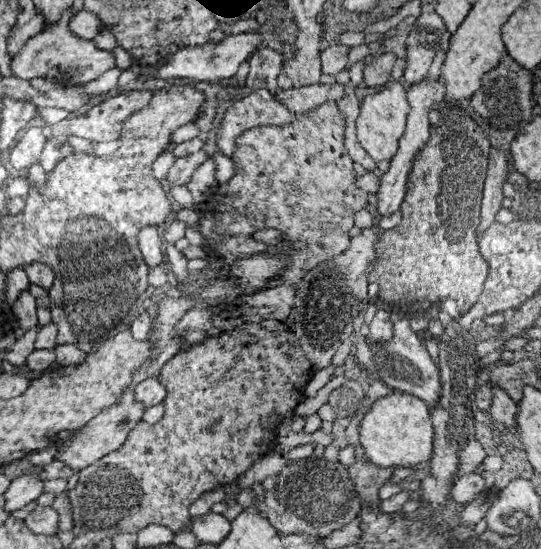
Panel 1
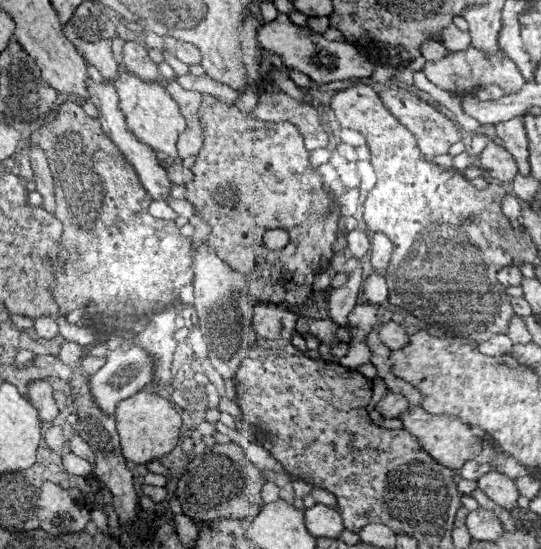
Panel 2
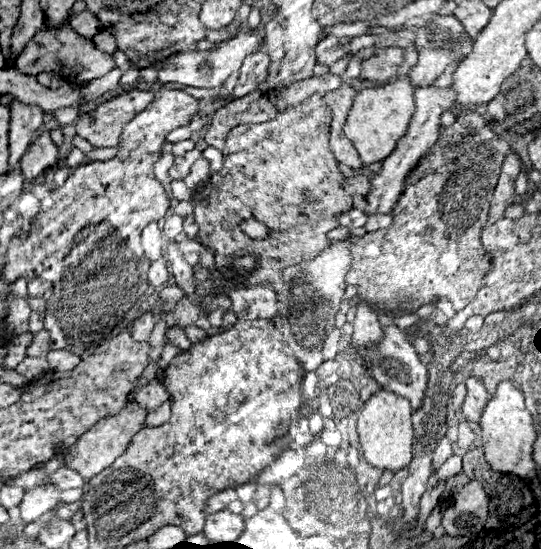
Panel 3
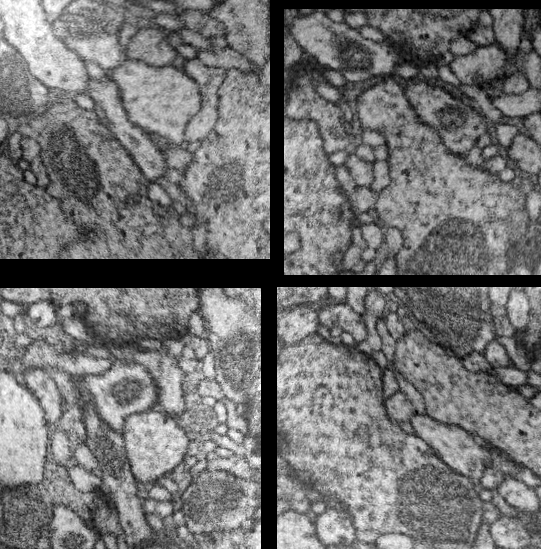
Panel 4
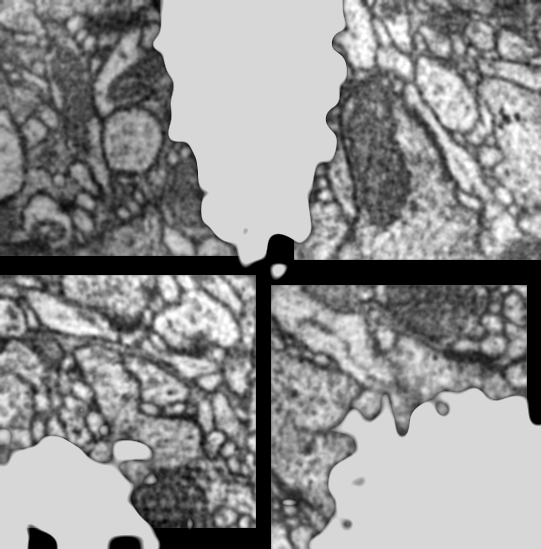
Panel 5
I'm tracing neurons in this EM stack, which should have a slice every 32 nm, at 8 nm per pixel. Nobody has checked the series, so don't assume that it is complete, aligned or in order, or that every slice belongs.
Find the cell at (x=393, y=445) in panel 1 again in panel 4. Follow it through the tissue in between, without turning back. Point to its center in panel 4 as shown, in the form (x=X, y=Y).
(x=156, y=446)

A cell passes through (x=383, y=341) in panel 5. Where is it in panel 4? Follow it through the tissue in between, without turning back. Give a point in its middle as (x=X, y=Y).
(x=394, y=324)

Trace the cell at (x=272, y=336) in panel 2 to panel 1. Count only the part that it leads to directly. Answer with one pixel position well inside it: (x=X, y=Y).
(x=271, y=304)

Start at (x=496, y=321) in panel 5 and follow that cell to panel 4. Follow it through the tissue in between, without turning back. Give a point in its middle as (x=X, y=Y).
(x=497, y=356)

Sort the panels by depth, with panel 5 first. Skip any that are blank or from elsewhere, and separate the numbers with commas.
5, 1, 3, 2, 4

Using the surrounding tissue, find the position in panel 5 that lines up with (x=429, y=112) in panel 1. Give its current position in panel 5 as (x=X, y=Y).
(x=398, y=84)

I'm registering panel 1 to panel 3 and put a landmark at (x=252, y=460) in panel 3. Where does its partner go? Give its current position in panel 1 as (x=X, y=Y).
(x=240, y=461)

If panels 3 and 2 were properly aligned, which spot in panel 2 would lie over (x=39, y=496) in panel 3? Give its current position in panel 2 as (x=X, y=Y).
(x=501, y=487)

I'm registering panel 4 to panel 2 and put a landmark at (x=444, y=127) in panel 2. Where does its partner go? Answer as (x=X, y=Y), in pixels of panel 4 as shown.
(x=469, y=122)

